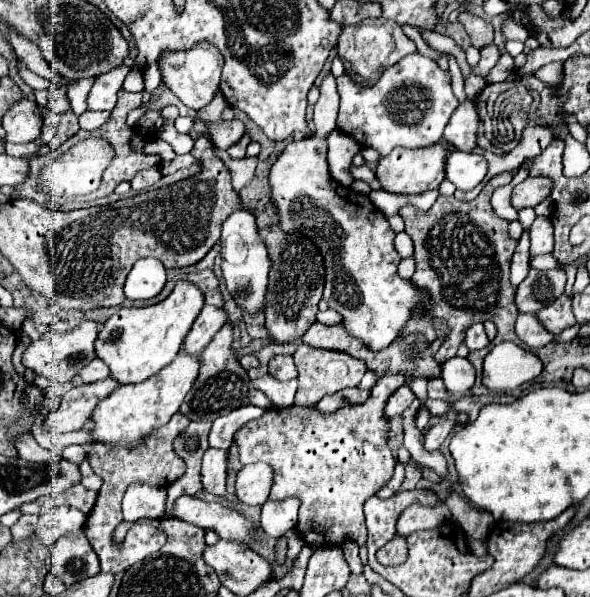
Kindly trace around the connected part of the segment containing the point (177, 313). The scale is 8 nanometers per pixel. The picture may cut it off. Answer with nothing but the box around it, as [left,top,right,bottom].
[94,282,202,386]

